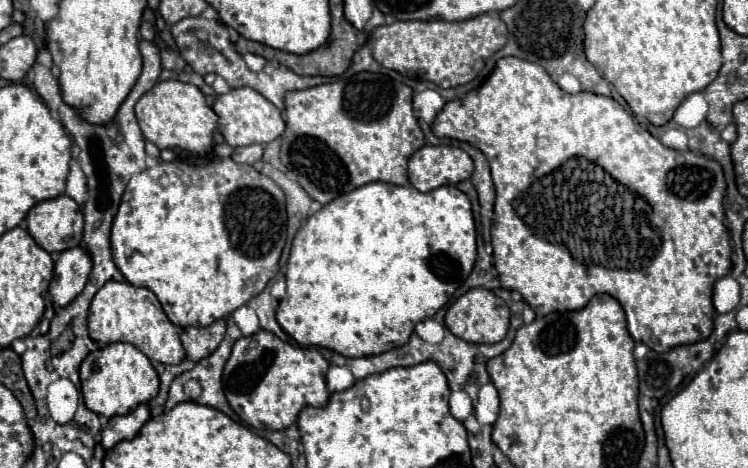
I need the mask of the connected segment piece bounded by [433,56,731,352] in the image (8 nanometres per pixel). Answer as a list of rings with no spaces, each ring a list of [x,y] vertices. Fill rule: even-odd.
[[[513,56],[501,58],[493,74],[483,82],[479,90],[467,94],[461,100],[447,102],[433,122],[433,134],[439,138],[455,138],[469,142],[475,148],[479,148],[489,160],[491,176],[497,188],[491,244],[493,244],[493,258],[495,258],[495,268],[499,272],[501,288],[517,290],[533,310],[541,310],[545,314],[581,310],[595,294],[609,294],[621,302],[627,314],[627,326],[633,340],[643,342],[655,352],[667,352],[673,346],[693,344],[709,338],[709,334],[713,332],[713,316],[715,316],[711,302],[713,284],[719,278],[727,276],[731,270],[731,244],[729,244],[729,230],[725,228],[725,210],[723,210],[727,184],[723,168],[721,164],[717,164],[717,160],[691,152],[681,154],[671,148],[665,148],[657,138],[653,138],[647,130],[643,130],[633,120],[633,116],[627,110],[623,110],[623,106],[613,98],[591,92],[567,94],[551,80],[551,76],[539,64]]]

